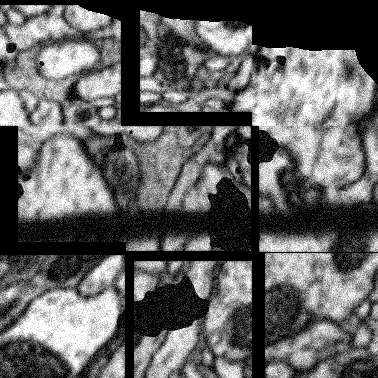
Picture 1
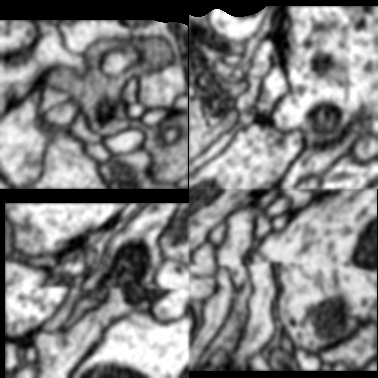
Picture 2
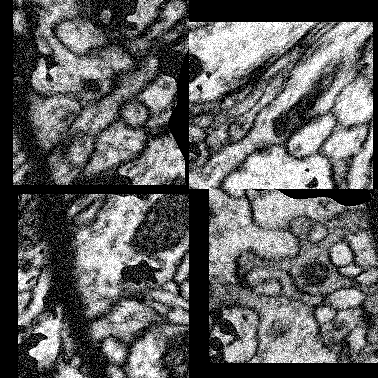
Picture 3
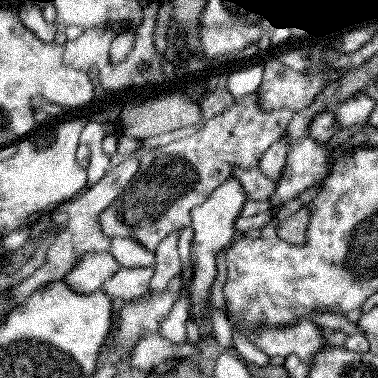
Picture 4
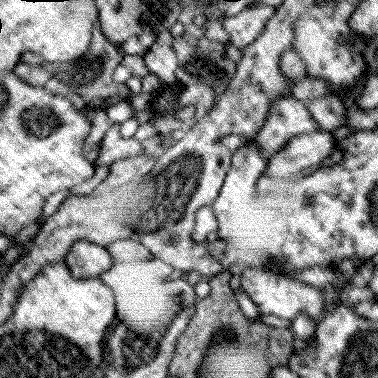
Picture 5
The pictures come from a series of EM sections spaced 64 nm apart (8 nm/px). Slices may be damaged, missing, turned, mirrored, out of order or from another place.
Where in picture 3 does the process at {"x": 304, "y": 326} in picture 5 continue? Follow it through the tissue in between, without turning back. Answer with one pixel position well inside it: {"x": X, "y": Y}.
{"x": 117, "y": 351}

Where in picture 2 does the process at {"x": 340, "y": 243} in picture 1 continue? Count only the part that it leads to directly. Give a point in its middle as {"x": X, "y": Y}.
{"x": 342, "y": 251}

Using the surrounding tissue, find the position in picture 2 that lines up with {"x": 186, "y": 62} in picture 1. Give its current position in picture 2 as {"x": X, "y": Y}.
{"x": 209, "y": 61}

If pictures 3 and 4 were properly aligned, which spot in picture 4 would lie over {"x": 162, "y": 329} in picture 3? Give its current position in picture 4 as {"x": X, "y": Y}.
{"x": 339, "y": 358}

